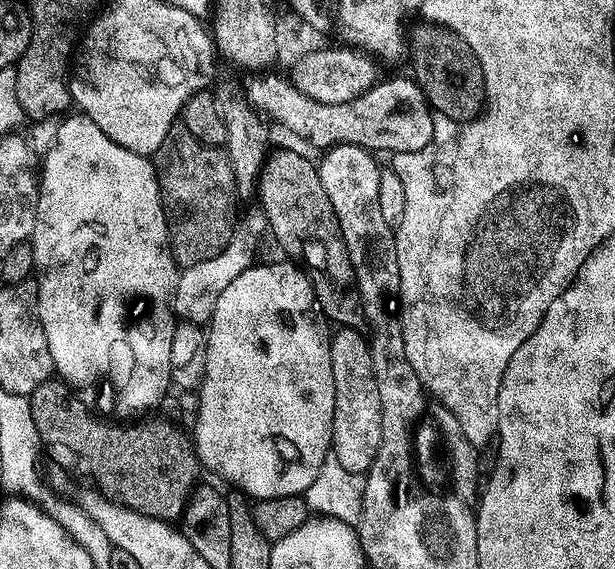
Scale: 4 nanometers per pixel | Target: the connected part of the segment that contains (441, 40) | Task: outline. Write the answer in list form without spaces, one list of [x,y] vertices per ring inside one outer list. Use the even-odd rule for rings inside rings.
[[[421,22],[411,32],[411,56],[413,52],[412,79],[417,81],[430,109],[438,117],[446,116],[456,122],[468,122],[477,119],[484,109],[484,76],[480,62],[454,32],[449,32],[440,24]]]

